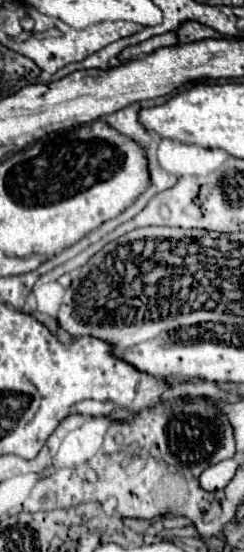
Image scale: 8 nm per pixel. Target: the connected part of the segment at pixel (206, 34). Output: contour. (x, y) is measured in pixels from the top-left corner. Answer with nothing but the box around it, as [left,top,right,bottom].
[178,22,224,44]

